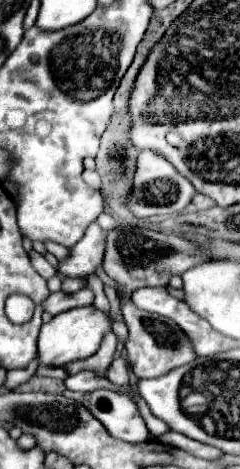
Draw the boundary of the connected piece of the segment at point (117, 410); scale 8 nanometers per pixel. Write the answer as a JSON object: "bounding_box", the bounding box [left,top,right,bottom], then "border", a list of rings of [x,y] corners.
{"bounding_box":[88,390,150,444],"border":[[[94,390],[90,394],[88,410],[118,440],[124,440],[130,444],[140,444],[140,442],[150,440],[148,438],[150,432],[140,416],[136,404],[126,396],[120,396],[112,390]]]}

